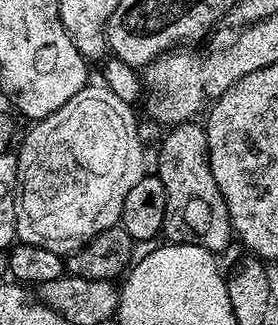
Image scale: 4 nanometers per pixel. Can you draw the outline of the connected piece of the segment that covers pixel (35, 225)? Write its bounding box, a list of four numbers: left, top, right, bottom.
[16,83,146,255]

